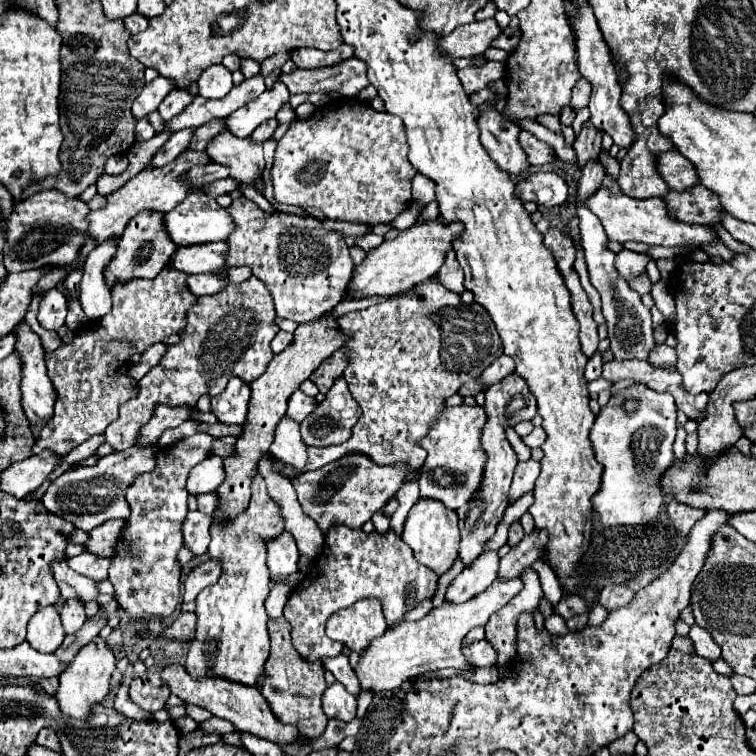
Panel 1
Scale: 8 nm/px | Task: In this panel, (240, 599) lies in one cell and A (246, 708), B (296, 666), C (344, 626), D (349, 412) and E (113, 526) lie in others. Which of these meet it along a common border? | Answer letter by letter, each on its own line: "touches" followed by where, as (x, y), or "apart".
A: touches (219, 676)
B: touches (269, 643)
C: apart
D: apart
E: apart

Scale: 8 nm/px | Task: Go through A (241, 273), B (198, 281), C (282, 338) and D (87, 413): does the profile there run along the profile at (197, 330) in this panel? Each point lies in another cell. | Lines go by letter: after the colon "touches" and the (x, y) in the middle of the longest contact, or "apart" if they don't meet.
A: touches (241, 282)
B: touches (216, 292)
C: touches (271, 341)
D: touches (123, 404)

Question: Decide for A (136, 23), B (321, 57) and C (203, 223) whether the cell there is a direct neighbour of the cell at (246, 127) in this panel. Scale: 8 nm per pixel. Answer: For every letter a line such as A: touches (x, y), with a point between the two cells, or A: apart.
A: apart
B: apart
C: apart

